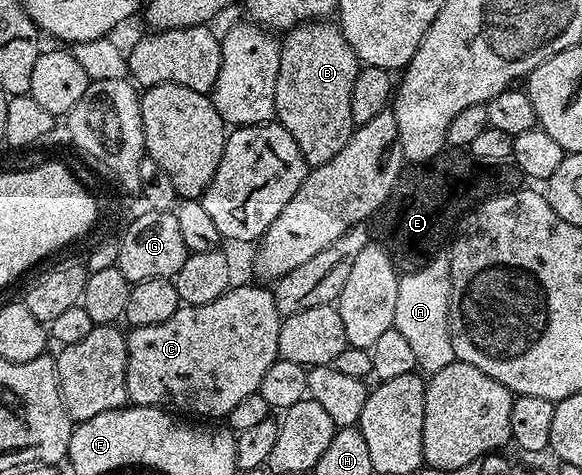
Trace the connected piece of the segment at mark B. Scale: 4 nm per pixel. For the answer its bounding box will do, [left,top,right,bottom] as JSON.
[274,21,361,168]

